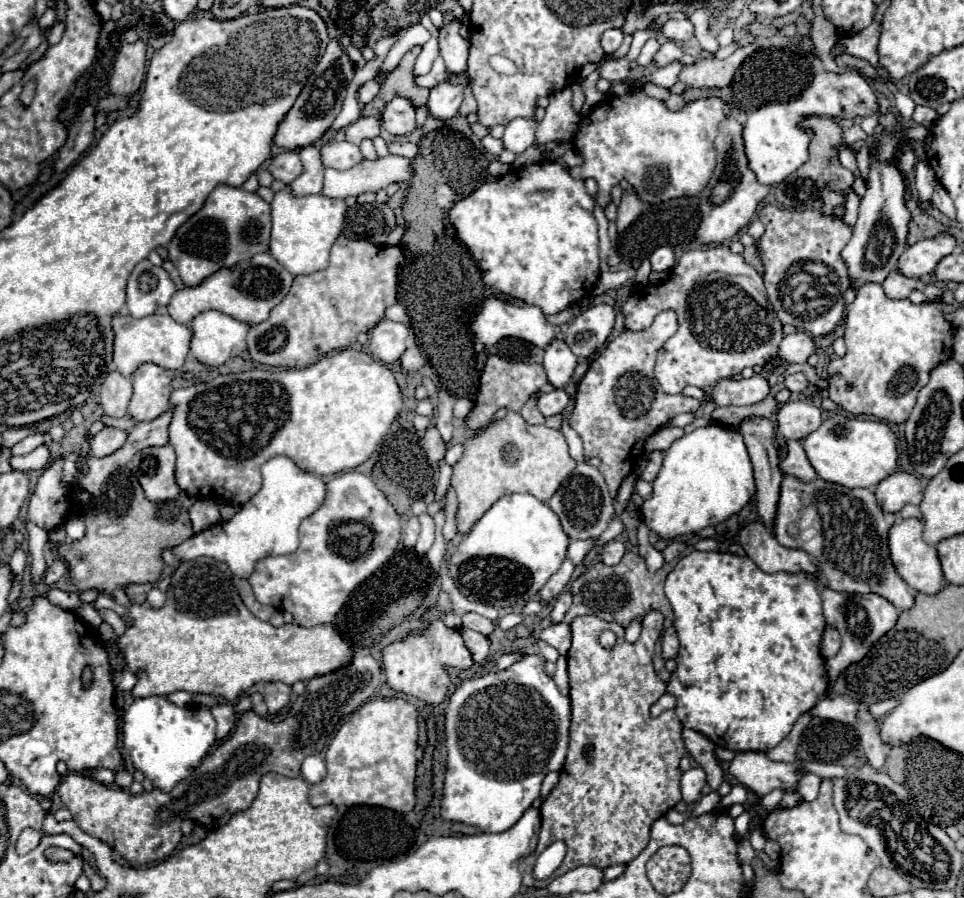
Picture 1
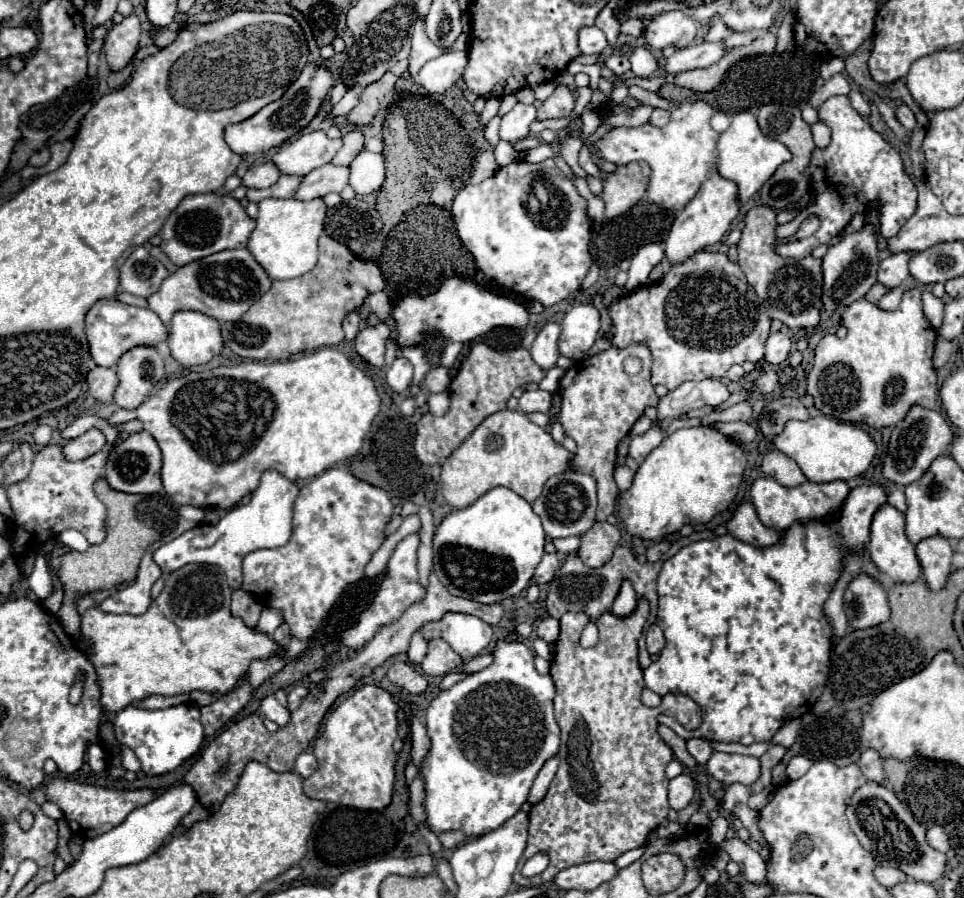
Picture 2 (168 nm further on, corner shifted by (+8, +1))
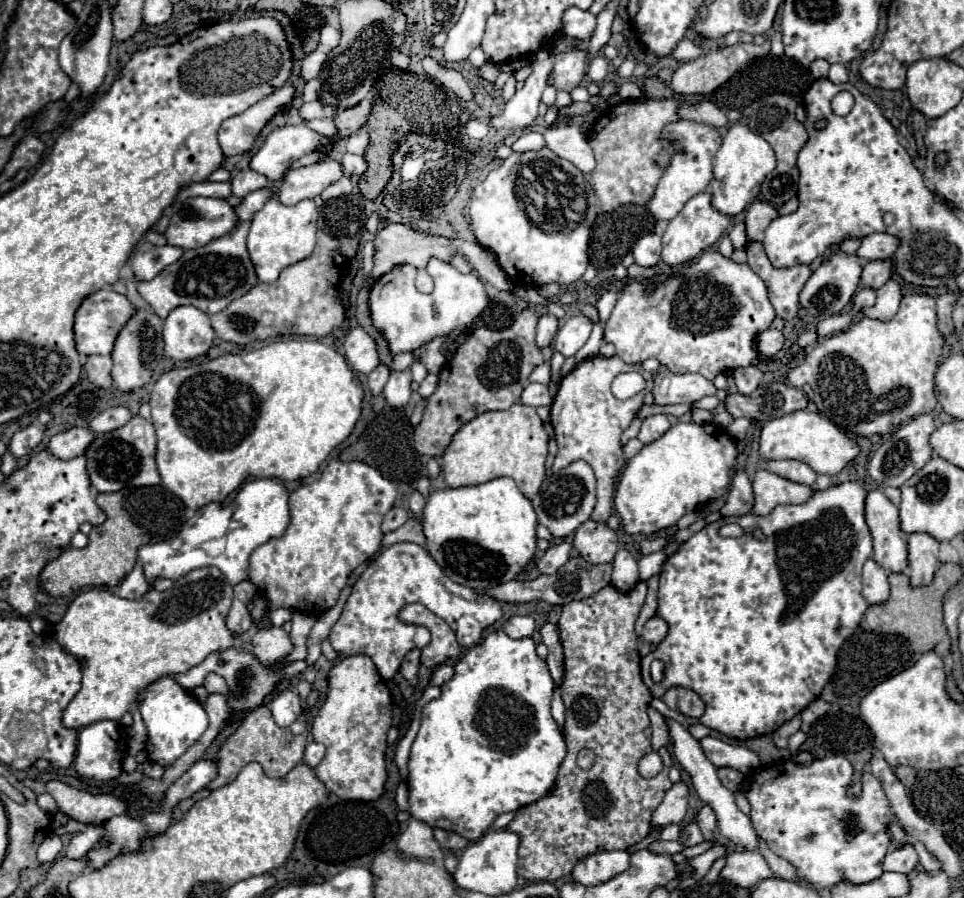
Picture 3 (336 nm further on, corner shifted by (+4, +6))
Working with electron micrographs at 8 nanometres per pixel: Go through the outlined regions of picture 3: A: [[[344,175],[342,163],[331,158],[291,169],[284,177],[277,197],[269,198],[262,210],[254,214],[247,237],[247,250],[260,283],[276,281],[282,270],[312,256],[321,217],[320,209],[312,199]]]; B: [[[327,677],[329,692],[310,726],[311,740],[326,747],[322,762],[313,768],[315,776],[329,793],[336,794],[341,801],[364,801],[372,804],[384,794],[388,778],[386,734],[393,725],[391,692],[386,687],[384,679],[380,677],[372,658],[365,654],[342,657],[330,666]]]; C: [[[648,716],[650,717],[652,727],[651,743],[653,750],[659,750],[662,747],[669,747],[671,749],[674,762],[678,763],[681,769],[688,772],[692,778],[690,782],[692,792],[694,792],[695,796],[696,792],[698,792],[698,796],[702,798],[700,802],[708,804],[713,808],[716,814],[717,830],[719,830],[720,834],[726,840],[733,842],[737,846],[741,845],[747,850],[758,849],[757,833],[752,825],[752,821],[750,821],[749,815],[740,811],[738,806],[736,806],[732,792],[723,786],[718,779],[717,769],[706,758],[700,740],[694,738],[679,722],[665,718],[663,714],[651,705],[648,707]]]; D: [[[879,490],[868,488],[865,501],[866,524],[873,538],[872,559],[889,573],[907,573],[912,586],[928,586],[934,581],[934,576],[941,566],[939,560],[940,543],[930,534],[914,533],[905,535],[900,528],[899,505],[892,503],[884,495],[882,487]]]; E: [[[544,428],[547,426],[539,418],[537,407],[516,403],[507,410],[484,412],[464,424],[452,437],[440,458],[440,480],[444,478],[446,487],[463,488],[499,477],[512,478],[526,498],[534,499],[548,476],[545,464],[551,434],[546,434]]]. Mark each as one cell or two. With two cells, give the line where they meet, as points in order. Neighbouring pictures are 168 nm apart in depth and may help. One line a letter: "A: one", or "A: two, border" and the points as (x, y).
A: two, border (276, 197), (287, 205), (296, 203), (301, 199), (311, 199)
B: one
C: two, border (665, 718), (671, 735), (670, 747)
D: two, border (906, 536), (907, 554), (907, 572)
E: one

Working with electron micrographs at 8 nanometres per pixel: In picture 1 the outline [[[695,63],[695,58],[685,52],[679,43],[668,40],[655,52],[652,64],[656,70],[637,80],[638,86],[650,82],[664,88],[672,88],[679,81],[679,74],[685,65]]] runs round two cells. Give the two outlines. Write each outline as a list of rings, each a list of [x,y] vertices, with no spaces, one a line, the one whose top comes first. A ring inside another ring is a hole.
[[[668,40],[668,42],[660,45],[659,50],[655,52],[652,64],[654,64],[656,68],[663,68],[676,60],[680,60],[680,62],[685,65],[695,63],[695,58],[687,54],[679,43]]]
[[[680,60],[671,62],[663,68],[656,68],[651,74],[644,76],[637,80],[638,86],[644,85],[644,83],[650,82],[664,88],[672,88],[677,81],[679,81],[679,74],[684,68],[685,64]]]

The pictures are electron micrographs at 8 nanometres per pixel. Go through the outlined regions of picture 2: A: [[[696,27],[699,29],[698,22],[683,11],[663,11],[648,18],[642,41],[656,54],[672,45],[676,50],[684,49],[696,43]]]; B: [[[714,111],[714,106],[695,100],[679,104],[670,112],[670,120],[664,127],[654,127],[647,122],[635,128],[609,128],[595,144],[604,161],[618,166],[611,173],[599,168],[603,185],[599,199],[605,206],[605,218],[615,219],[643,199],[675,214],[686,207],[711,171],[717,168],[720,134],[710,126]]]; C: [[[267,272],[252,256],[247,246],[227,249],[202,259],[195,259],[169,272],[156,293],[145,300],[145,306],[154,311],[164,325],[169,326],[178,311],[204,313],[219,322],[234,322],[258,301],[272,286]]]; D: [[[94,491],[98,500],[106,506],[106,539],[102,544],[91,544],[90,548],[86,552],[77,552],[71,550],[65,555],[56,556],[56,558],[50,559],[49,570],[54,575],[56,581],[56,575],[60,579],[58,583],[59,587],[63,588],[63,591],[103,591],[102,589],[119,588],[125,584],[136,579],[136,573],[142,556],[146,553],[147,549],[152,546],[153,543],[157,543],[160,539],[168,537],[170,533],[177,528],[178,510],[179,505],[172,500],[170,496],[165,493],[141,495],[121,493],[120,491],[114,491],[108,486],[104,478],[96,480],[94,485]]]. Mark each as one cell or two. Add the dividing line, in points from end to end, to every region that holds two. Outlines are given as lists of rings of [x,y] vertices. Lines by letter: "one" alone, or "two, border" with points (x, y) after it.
A: one
B: two, border (617, 165), (626, 164), (630, 161), (644, 161), (650, 167), (645, 194), (646, 198)
C: one
D: one

